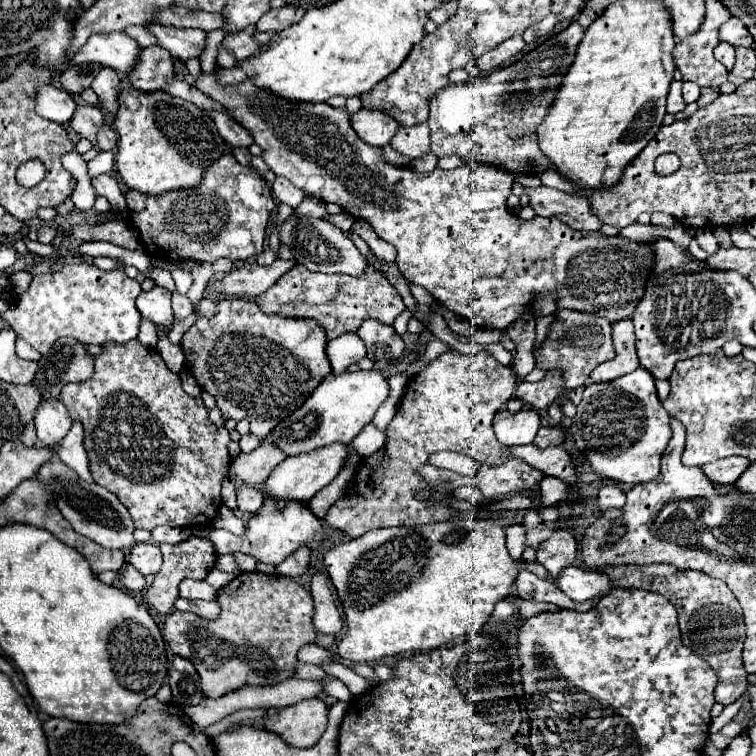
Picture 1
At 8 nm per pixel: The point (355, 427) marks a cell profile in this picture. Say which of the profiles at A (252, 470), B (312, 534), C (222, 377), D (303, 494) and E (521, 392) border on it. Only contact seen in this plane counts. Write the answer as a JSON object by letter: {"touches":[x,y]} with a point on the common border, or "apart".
{"A":{"touches":[280,448]},"B":"apart","C":{"touches":[302,403]},"D":{"touches":[320,447]},"E":"apart"}

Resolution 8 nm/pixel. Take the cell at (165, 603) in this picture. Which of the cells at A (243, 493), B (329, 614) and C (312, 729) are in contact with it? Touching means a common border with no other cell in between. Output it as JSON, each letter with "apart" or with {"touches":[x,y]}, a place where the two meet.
{"A":"apart","B":"apart","C":"apart"}

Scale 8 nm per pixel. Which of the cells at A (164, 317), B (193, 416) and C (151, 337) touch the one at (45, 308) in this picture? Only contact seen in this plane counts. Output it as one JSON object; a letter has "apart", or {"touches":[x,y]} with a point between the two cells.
{"A":{"touches":[136,305]},"B":{"touches":[119,343]},"C":{"touches":[138,328]}}

